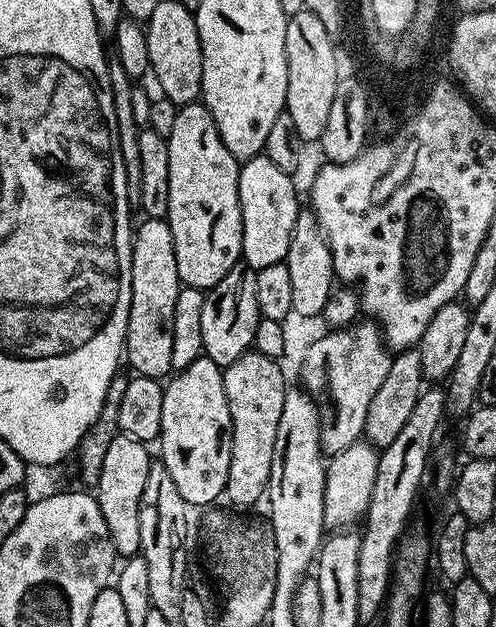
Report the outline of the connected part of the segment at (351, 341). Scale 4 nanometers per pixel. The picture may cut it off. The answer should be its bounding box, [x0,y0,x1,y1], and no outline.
[300,320,391,455]

